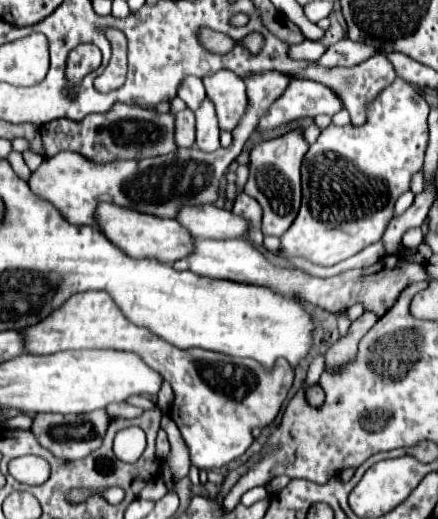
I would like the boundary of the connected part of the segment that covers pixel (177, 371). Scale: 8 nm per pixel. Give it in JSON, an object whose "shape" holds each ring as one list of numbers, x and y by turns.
{"shape":[[106,292,72,296,62,308,52,312,50,318,26,328,24,334,30,354,110,348,142,356,150,368,162,372,164,380,170,382,176,398,168,414,182,432,192,464,204,470,222,468,250,448,254,442,252,428,264,428,276,418,294,378,292,368,284,360,274,366,274,372,264,372,254,360,238,360,194,348,180,350,150,330,132,324]]}

